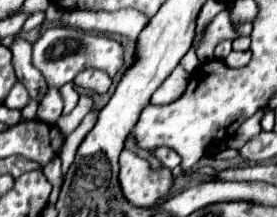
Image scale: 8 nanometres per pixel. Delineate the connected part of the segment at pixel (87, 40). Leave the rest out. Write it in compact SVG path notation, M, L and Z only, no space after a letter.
M50 27L46 29L32 45L32 61L34 67L46 77L48 87L62 87L72 81L78 71L84 67L104 69L110 77L114 77L122 69L122 45L108 37L96 37L82 29L74 27Z

